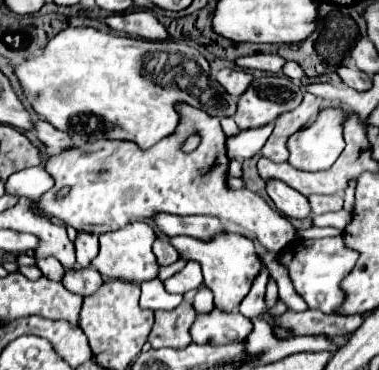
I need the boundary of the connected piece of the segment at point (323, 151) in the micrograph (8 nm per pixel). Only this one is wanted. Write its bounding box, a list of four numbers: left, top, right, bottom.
[289,109,345,171]

